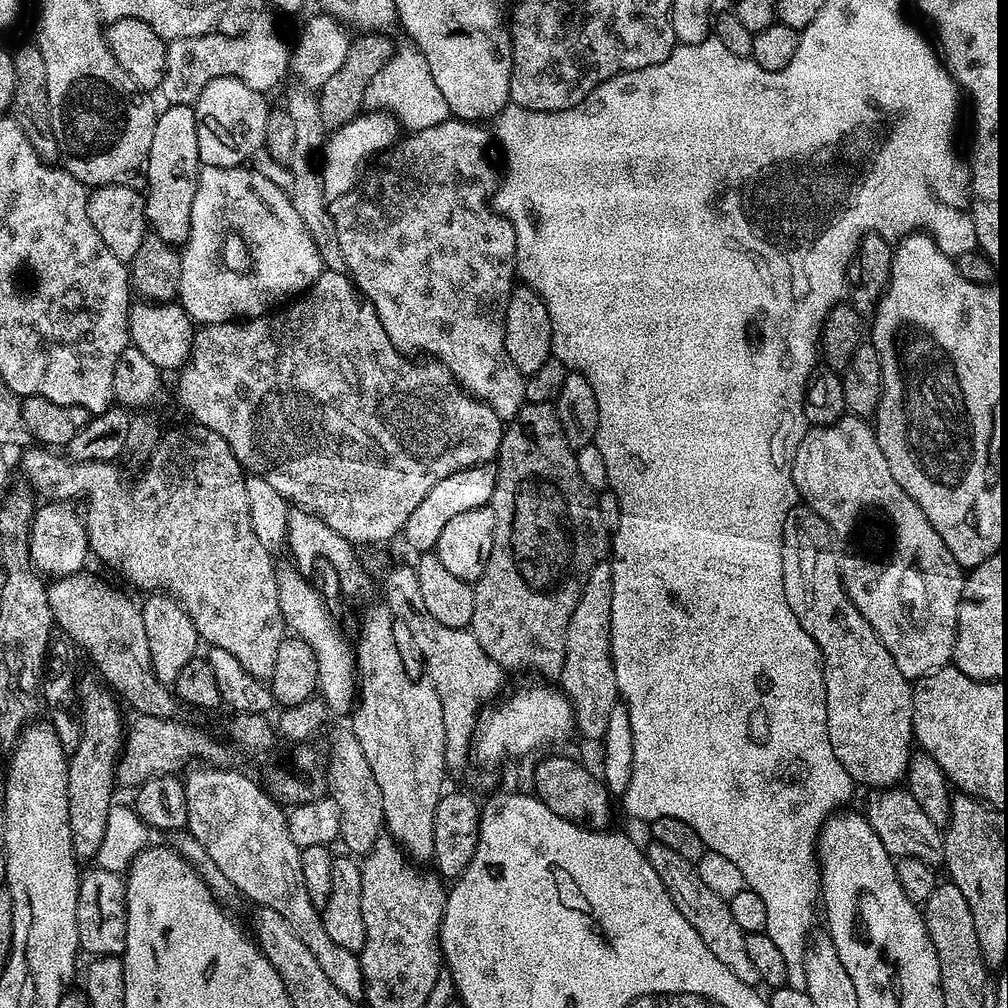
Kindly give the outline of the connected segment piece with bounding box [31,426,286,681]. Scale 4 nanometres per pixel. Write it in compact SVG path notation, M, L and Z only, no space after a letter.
M199 426L191 427L176 428L173 432L165 431L160 437L160 443L152 451L152 459L148 461L140 474L144 476L138 477L132 485L126 480L108 480L108 484L104 484L104 488L100 488L100 484L96 484L96 480L36 480L31 491L37 497L44 496L40 498L48 502L72 502L75 501L75 496L84 496L88 492L88 509L83 509L82 519L84 527L88 529L88 547L94 553L95 559L97 556L98 559L105 560L112 568L120 567L121 574L134 587L145 588L145 593L156 594L163 590L172 599L177 600L190 614L196 627L196 635L203 643L205 640L205 645L221 648L234 654L234 658L238 658L238 662L242 662L242 666L246 666L246 670L250 674L254 674L254 678L267 681L274 674L274 661L278 655L278 646L282 646L282 642L286 638L284 615L282 614L282 606L278 602L280 581L278 571L276 572L276 564L272 561L273 553L266 546L262 546L258 534L254 534L254 526L250 522L250 498L246 498L246 473L241 468L238 458L234 458L232 445L226 438L222 438L222 434L214 434L214 430Z

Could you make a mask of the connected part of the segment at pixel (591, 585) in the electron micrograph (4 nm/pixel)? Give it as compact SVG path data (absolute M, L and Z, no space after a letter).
M611 563L595 564L582 586L574 614L570 614L564 665L558 677L559 687L572 704L575 731L579 734L581 732L588 740L599 741L604 737L610 712L618 703L616 666L612 659L610 638L610 602L613 590Z

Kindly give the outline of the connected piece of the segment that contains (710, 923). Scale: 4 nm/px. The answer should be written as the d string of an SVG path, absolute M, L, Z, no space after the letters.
M652 842L649 845L649 848L646 848L646 855L650 866L654 866L658 878L662 878L674 906L682 910L682 918L686 918L686 922L690 922L690 926L698 930L698 938L706 942L706 950L710 950L710 954L714 954L714 958L718 958L718 962L722 962L722 966L726 966L726 970L730 970L730 974L736 975L742 982L753 986L759 985L758 970L750 959L750 953L746 951L746 933L730 915L728 901L714 894L714 890L710 890L706 882L702 882L702 878L689 860L681 858L680 855L674 854L674 850L669 850L661 844Z

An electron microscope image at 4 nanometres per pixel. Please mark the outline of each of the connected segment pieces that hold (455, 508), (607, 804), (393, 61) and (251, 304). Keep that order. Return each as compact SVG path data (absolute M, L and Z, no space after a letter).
M480 464L477 468L458 470L458 474L450 474L450 478L442 478L422 502L410 514L410 518L402 529L402 540L405 540L416 554L431 552L438 542L438 534L446 527L446 522L454 518L454 514L466 514L466 510L483 508L491 505L494 486L496 485L496 469L488 464Z
M548 756L544 761L540 760L533 770L532 787L536 797L550 810L554 810L554 814L597 830L607 829L604 827L612 816L613 797L595 771L592 773L579 768L570 757Z
M407 47L401 52L400 49L393 51L378 74L374 74L370 86L364 91L364 103L369 109L393 116L401 129L429 128L431 124L440 124L449 119L446 98L442 98L442 90L434 86L434 74L430 74L426 58L415 47Z
M204 166L201 167L200 176L196 179L194 206L190 206L190 234L188 235L188 243L183 245L180 252L180 269L182 270L182 278L180 279L178 302L193 322L203 326L206 324L227 324L253 316L263 316L269 310L275 309L281 302L307 292L309 286L320 277L321 272L325 271L325 266L318 254L318 248L314 246L314 240L310 238L310 230L306 230L302 218L298 218L298 210L294 210L292 197L285 189L274 186L274 182L270 182L270 178L262 178L262 174L258 174L248 166L238 168Z

